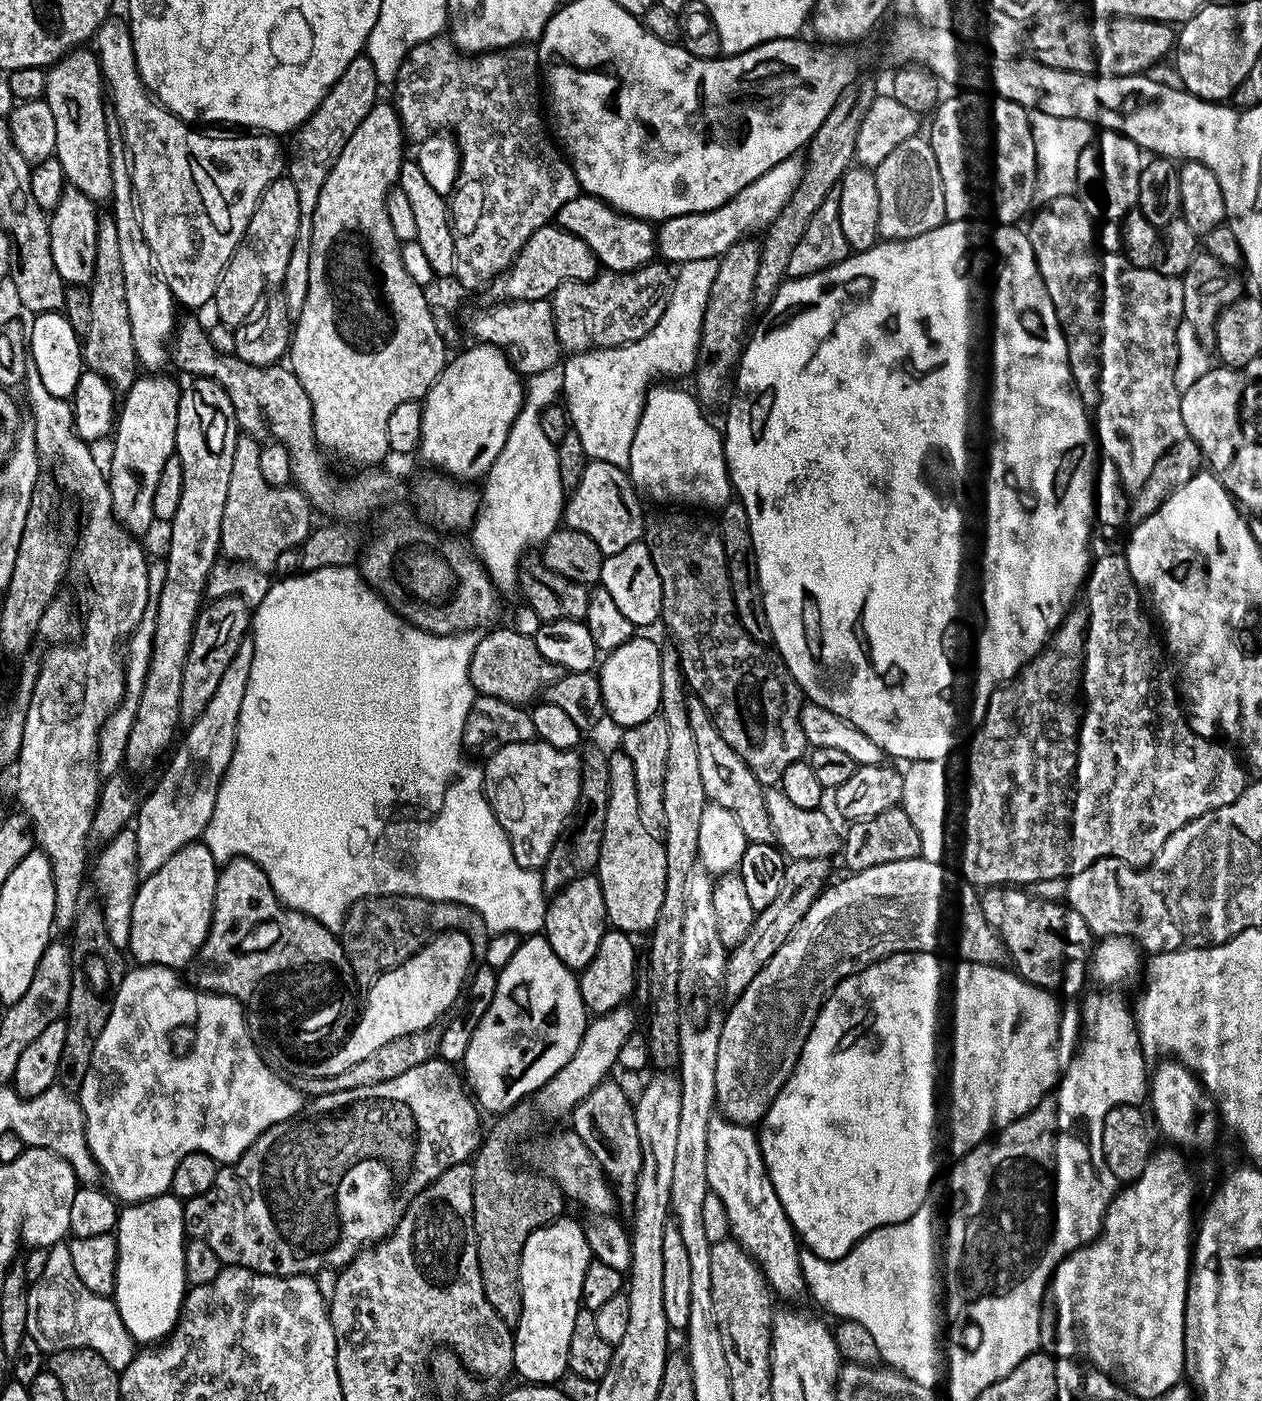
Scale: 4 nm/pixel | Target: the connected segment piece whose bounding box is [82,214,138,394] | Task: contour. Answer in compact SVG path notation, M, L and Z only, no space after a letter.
M108 214L101 215L98 219L96 261L88 297L90 298L90 322L88 331L82 336L82 355L85 365L98 375L105 376L117 393L124 394L136 381L138 361L134 350L134 334L130 330L130 314L124 301L126 282L122 278L122 253L118 247L118 226Z

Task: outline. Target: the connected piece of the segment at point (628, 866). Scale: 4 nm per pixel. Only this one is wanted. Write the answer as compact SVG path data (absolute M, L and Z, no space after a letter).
M616 750L616 753L613 751L609 755L608 765L610 806L606 806L606 830L598 865L607 923L618 932L648 934L656 924L658 910L662 910L662 898L666 894L664 845L647 832L646 826L642 826L642 814L638 810L638 782L634 782L634 762L630 762L623 750Z

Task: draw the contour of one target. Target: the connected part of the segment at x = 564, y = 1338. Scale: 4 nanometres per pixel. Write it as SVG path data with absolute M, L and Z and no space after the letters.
M561 1218L551 1220L546 1226L534 1230L522 1246L522 1266L520 1267L520 1285L522 1286L522 1318L514 1325L514 1362L512 1367L521 1381L529 1384L555 1385L568 1372L568 1347L570 1334L574 1334L574 1318L581 1310L582 1274L592 1261L593 1254L584 1237L584 1225L578 1219Z

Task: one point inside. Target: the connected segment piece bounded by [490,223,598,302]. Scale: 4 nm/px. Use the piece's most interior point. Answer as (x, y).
(552, 255)

